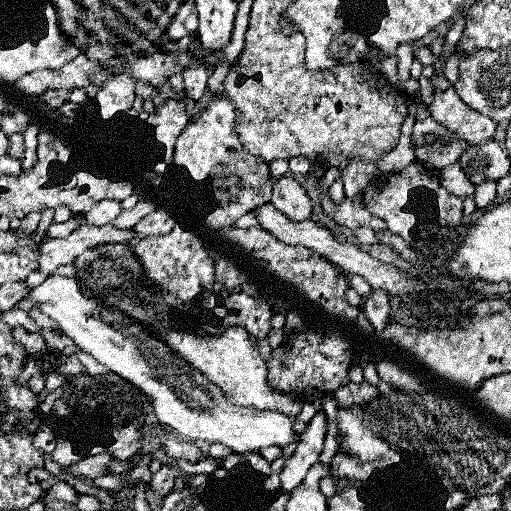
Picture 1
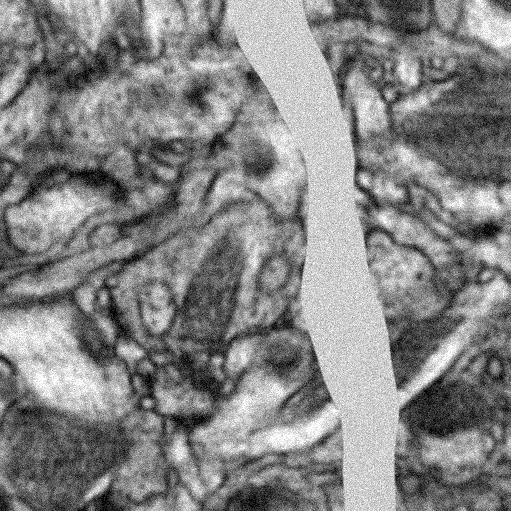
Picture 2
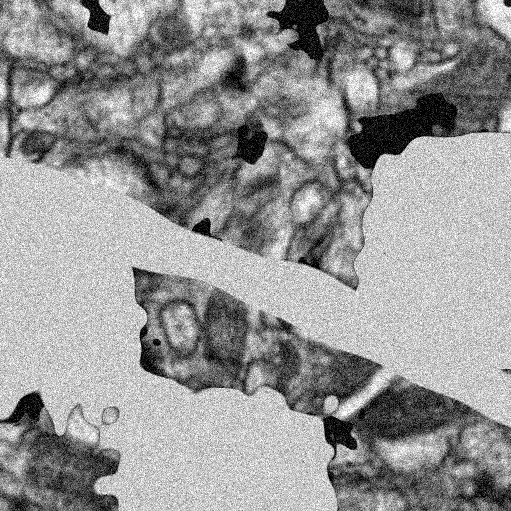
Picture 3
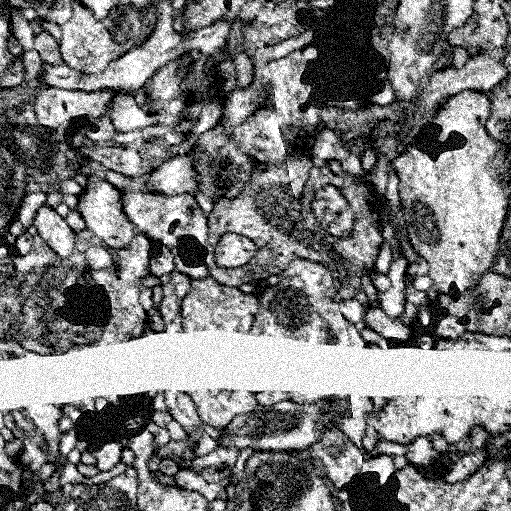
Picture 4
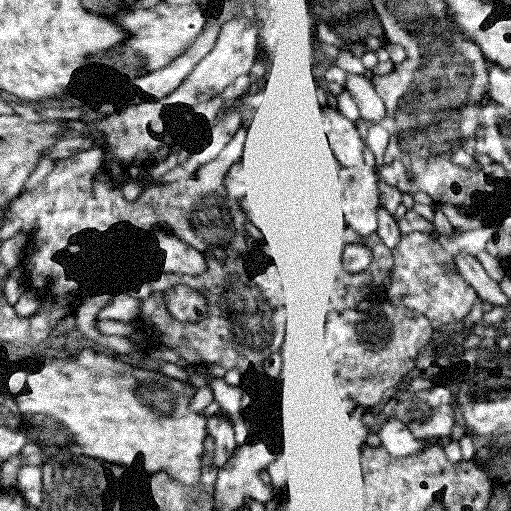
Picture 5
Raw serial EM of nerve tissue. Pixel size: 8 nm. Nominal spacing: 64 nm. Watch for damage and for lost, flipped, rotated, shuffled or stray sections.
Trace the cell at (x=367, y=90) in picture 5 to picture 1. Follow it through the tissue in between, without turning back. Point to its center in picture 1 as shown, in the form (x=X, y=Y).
(x=117, y=96)

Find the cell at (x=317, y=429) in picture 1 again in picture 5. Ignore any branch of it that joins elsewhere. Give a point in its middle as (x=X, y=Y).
(x=225, y=444)

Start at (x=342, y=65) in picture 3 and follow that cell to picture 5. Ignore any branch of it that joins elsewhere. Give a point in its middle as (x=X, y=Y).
(x=337, y=134)

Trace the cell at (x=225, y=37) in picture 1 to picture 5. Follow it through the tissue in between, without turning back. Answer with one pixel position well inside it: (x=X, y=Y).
(x=141, y=137)

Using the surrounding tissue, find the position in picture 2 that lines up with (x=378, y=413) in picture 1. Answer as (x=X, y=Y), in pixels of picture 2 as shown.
(x=126, y=436)

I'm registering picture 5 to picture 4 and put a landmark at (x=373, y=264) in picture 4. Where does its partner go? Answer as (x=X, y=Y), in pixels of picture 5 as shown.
(x=221, y=360)

